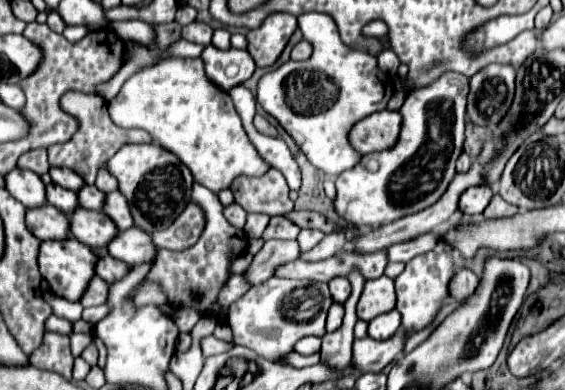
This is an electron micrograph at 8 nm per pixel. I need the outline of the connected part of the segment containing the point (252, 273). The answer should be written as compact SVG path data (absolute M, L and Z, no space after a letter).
M268 240L262 250L254 256L254 262L246 270L246 278L250 284L266 282L274 276L274 270L286 262L292 262L300 256L300 248L296 240Z

